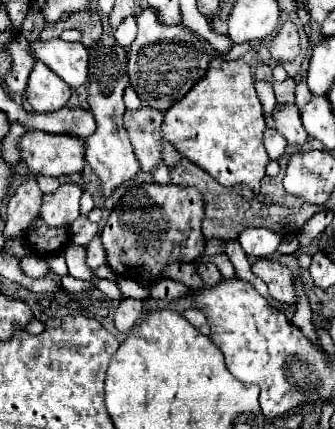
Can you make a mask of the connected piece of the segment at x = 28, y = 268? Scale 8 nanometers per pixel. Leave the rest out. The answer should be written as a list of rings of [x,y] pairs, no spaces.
[[[27,255],[20,261],[20,267],[24,274],[31,278],[40,278],[50,271],[45,260],[34,255]]]

